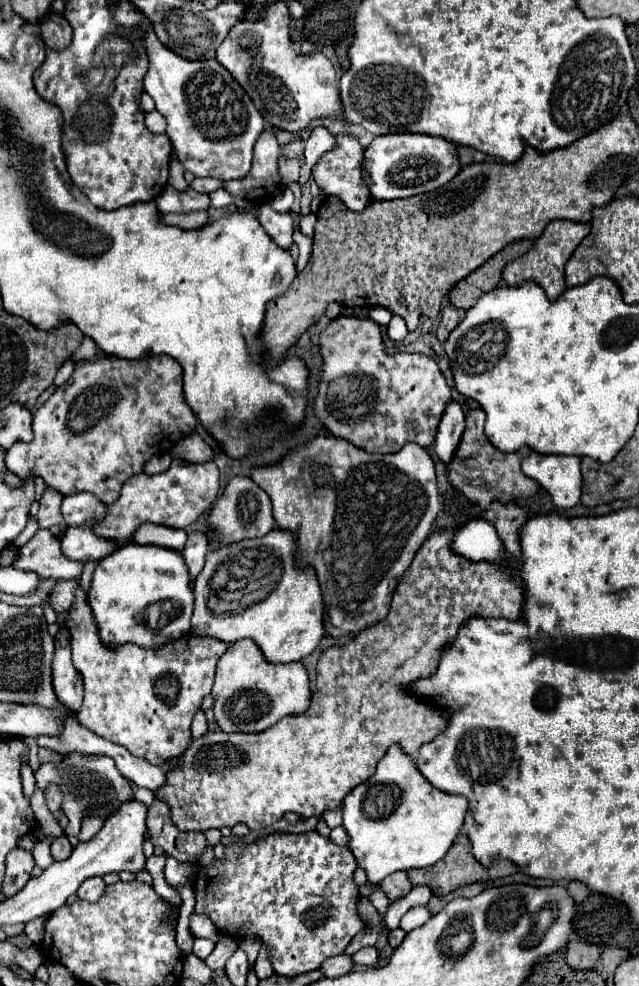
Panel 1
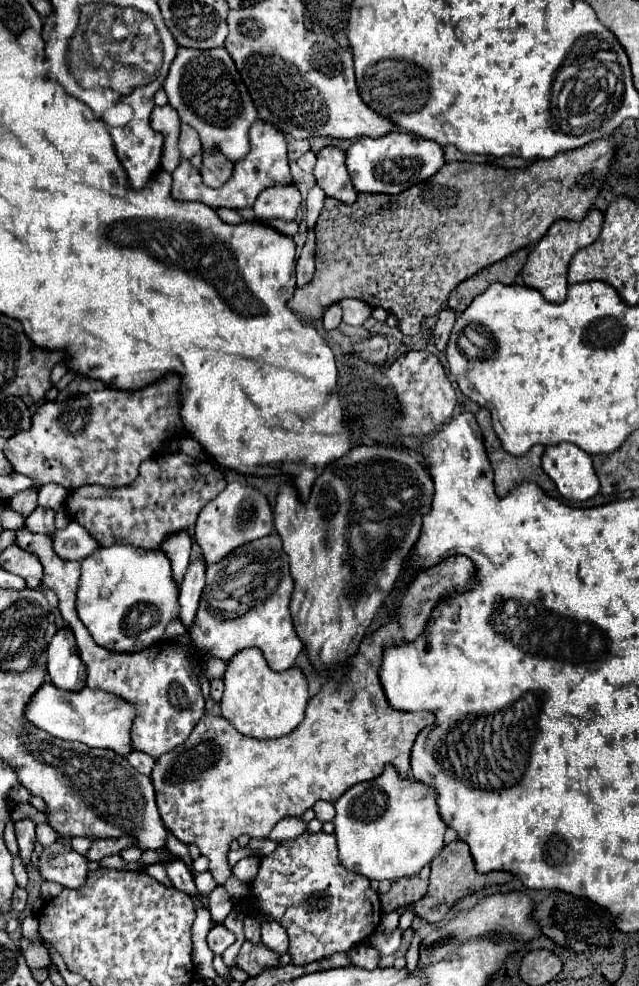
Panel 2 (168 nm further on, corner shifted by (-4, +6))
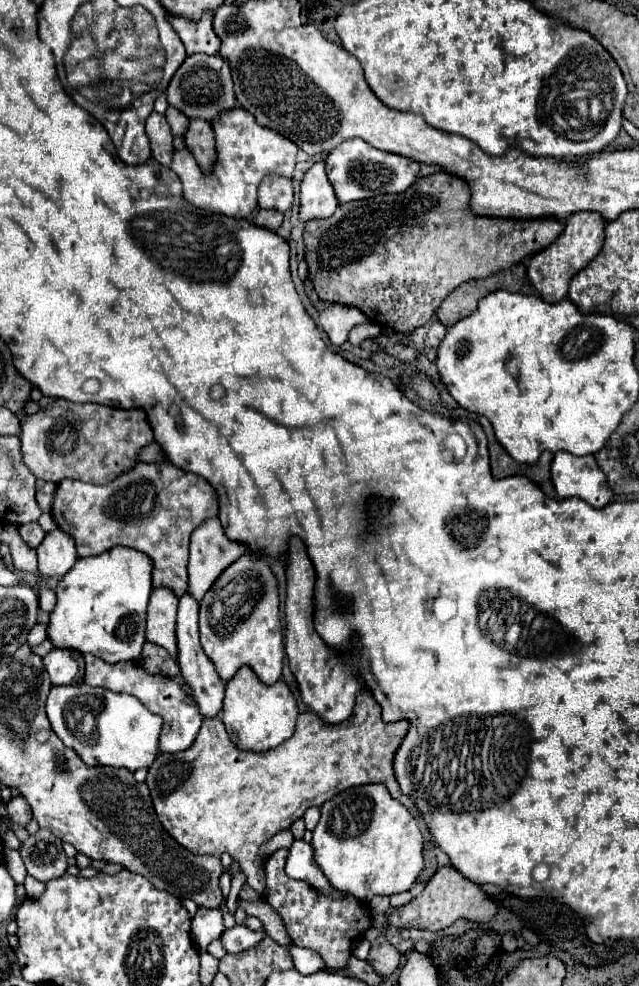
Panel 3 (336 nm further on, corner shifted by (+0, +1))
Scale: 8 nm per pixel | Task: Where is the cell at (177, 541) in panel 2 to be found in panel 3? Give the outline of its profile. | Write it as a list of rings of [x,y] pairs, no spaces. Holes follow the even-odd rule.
[[[156,588],[146,610],[146,640],[166,648],[172,658],[176,658],[176,608],[178,598],[174,592]]]

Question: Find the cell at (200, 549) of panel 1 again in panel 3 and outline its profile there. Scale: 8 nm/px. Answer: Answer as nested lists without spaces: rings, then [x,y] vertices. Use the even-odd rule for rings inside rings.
[[[184,594],[180,598],[178,606],[178,622],[176,622],[176,640],[178,640],[178,662],[180,662],[180,676],[184,684],[192,690],[192,698],[204,718],[218,716],[222,710],[222,700],[224,700],[224,682],[216,674],[216,668],[212,668],[212,662],[208,662],[206,654],[202,652],[200,638],[198,638],[198,602],[190,596]]]

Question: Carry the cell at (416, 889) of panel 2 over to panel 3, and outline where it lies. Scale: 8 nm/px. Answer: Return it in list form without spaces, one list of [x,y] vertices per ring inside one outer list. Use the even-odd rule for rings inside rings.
[[[366,690],[358,692],[354,714],[346,722],[324,726],[316,714],[300,714],[294,734],[268,752],[238,750],[230,742],[222,720],[208,718],[188,750],[176,754],[164,752],[156,758],[148,770],[146,784],[158,820],[180,846],[216,858],[228,852],[246,872],[248,886],[264,894],[264,862],[258,856],[260,844],[268,842],[280,830],[290,828],[292,822],[302,818],[306,808],[322,806],[346,788],[384,784],[427,830],[414,802],[400,792],[392,770],[394,752],[406,732],[406,720],[396,724],[382,720],[378,702]]]

